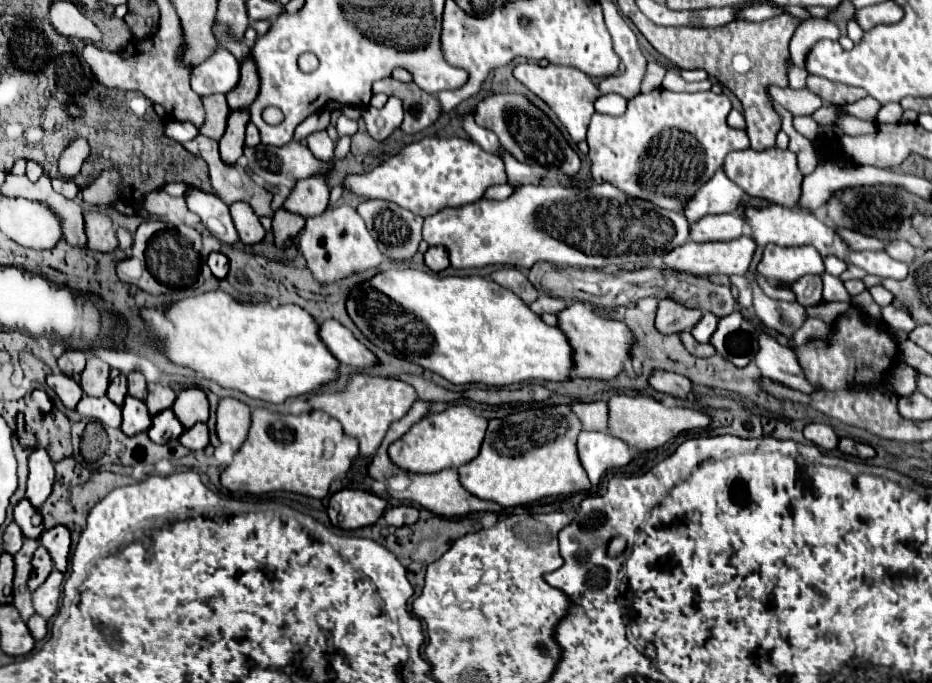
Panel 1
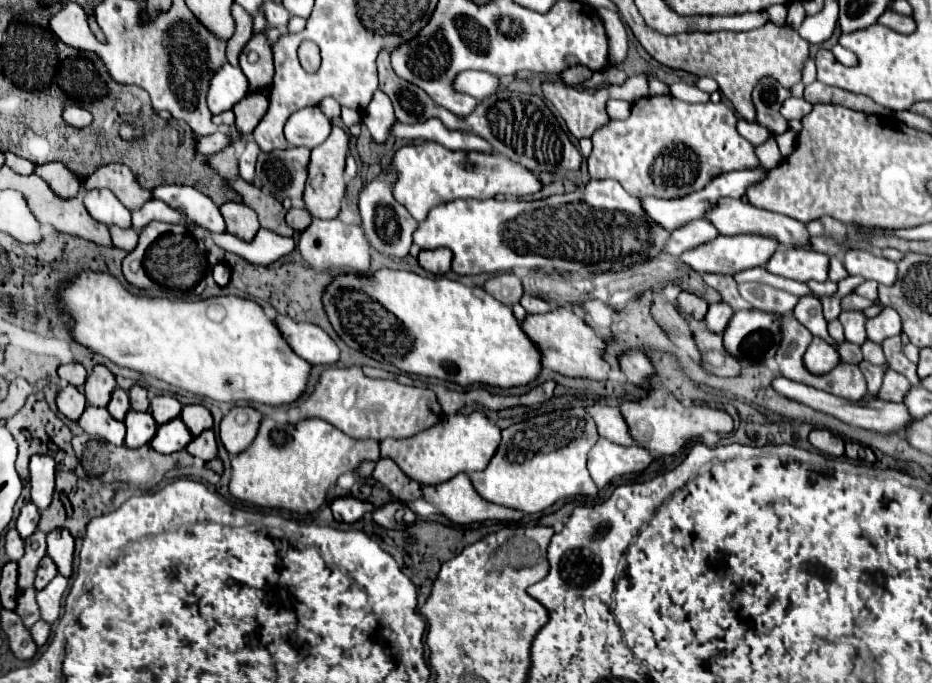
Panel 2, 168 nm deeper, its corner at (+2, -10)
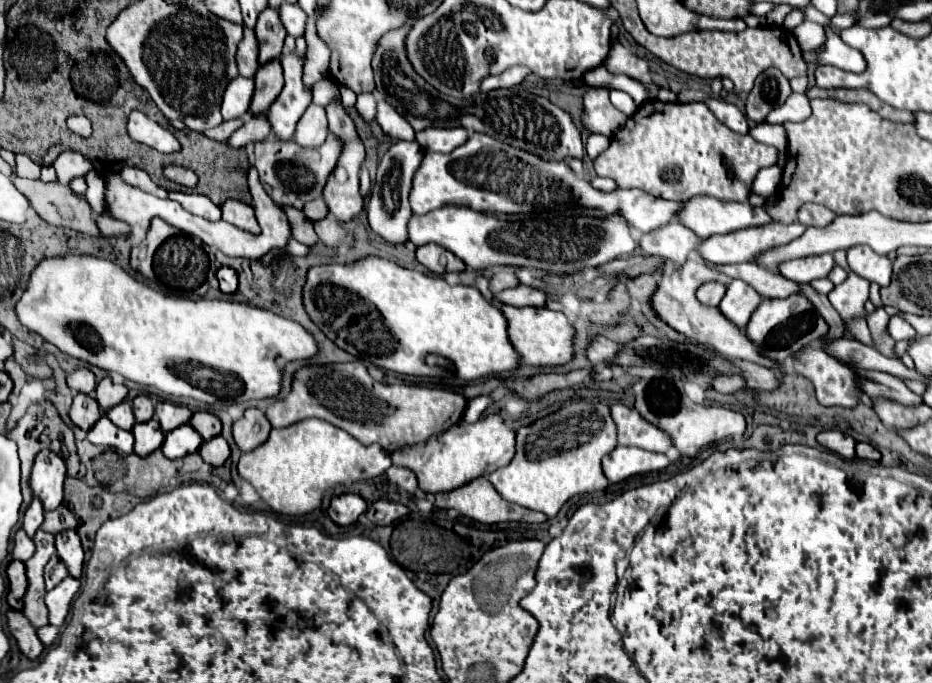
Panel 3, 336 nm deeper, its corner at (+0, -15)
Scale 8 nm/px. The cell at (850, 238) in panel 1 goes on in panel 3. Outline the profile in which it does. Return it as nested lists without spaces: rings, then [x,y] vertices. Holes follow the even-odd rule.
[[[805,205],[799,209],[799,223],[805,227],[827,227],[833,217],[835,213],[821,205]]]

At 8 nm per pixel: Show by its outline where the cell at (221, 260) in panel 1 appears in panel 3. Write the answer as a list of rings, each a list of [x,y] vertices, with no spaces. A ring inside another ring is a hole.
[[[221,267],[217,271],[217,279],[219,279],[219,289],[223,293],[235,293],[237,291],[237,275],[235,275],[235,271],[231,271],[231,267]]]

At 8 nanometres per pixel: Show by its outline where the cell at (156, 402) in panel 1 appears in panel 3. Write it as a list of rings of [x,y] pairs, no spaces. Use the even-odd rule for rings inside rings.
[[[157,403],[155,415],[157,415],[157,419],[161,423],[161,429],[165,433],[173,431],[179,425],[185,425],[191,419],[191,411],[187,407],[173,405],[173,403]]]

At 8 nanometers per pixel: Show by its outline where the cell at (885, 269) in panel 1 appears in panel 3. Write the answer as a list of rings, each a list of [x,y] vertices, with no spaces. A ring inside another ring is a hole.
[[[867,245],[851,247],[847,251],[847,263],[855,275],[867,281],[875,281],[881,287],[887,287],[887,283],[891,281],[891,261],[887,257],[877,255]]]

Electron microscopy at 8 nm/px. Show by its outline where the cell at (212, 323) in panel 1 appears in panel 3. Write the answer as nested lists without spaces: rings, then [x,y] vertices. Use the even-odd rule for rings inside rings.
[[[89,255],[43,259],[43,263],[31,273],[29,287],[15,311],[25,327],[75,359],[87,361],[105,371],[115,371],[135,383],[157,387],[163,393],[193,397],[209,405],[227,407],[235,405],[235,401],[243,403],[277,397],[283,383],[283,367],[277,365],[277,355],[285,361],[301,361],[317,355],[315,337],[291,319],[250,304],[249,310],[245,310],[245,303],[193,299],[186,294],[157,291],[125,273],[119,265]]]

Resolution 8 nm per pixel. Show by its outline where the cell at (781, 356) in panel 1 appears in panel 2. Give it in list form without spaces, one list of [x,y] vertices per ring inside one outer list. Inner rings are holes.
[[[777,376],[773,380],[773,388],[791,398],[791,400],[797,400],[801,404],[807,404],[815,410],[821,410],[821,412],[827,412],[835,418],[839,418],[841,422],[847,422],[851,426],[857,426],[857,428],[865,428],[865,430],[873,430],[873,432],[903,432],[905,426],[913,420],[911,414],[907,412],[907,408],[903,404],[895,404],[895,402],[885,402],[885,400],[873,400],[873,402],[865,402],[865,400],[859,400],[859,402],[851,402],[851,400],[845,400],[845,398],[839,398],[839,396],[833,396],[833,394],[827,394],[827,392],[821,392],[821,390],[815,390],[811,386],[805,386],[805,384],[797,384],[797,382],[789,382],[787,378],[783,376]]]

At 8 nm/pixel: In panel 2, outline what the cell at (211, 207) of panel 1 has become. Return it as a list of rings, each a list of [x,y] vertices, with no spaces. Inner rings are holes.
[[[159,186],[153,190],[155,198],[165,200],[169,206],[183,208],[185,214],[199,226],[211,232],[225,232],[225,222],[213,200],[191,186]]]

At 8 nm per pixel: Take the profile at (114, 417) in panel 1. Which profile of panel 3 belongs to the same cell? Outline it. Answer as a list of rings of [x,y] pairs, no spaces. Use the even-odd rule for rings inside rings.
[[[103,413],[101,419],[95,423],[95,427],[91,427],[87,431],[87,439],[93,445],[105,445],[105,447],[115,447],[123,453],[133,453],[133,433],[131,431],[123,431],[119,427],[115,427],[107,415]]]

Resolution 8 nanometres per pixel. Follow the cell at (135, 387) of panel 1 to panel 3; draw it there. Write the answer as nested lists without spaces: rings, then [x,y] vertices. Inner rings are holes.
[[[137,395],[133,399],[133,415],[135,415],[135,419],[139,423],[149,421],[153,417],[153,413],[155,413],[155,407],[153,407],[153,403],[151,403],[151,399],[147,395]]]

